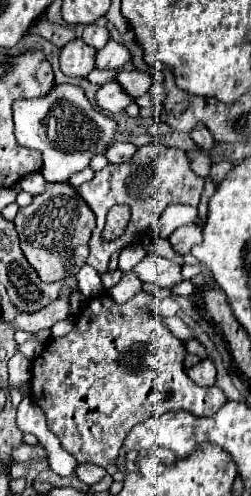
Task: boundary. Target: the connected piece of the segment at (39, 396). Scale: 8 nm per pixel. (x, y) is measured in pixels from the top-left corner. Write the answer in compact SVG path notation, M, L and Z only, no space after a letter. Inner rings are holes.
M141 289L133 299L119 305L109 293L101 293L87 299L85 303L87 305L83 307L83 311L79 311L75 317L75 327L71 319L56 323L51 331L57 339L53 339L31 363L33 403L37 403L45 411L49 431L57 435L61 447L79 463L91 463L107 469L107 465L117 459L131 427L149 419L149 415L163 415L165 411L185 409L195 415L209 417L215 415L227 401L225 393L219 387L199 387L189 379L183 365L187 355L183 341L179 341L167 329L163 319L149 309L159 307L155 295Z

